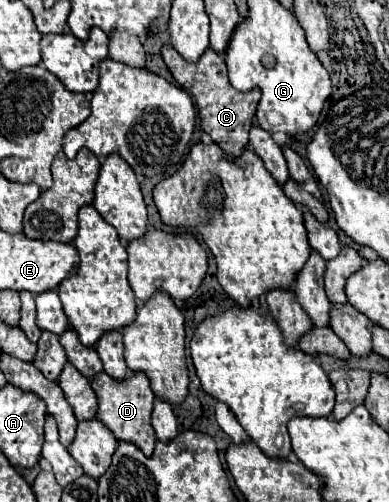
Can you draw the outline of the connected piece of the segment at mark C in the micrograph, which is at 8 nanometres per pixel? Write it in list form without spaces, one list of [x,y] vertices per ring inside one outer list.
[[[165,45],[163,59],[165,59],[171,75],[179,83],[179,87],[185,89],[193,97],[193,101],[199,109],[203,131],[213,139],[213,143],[217,143],[221,149],[227,149],[227,153],[231,153],[231,157],[239,157],[243,153],[243,149],[247,149],[249,129],[255,121],[255,109],[257,109],[261,93],[257,89],[253,89],[251,93],[241,93],[241,91],[233,89],[227,79],[227,65],[225,65],[223,57],[211,49],[207,49],[207,53],[201,57],[201,61],[187,63],[183,57],[179,57],[179,53],[171,45]]]

